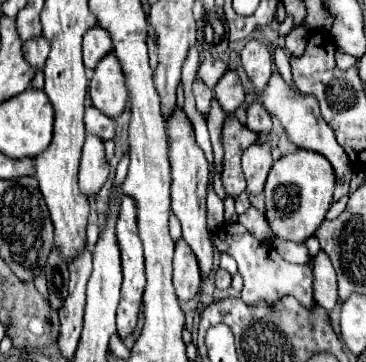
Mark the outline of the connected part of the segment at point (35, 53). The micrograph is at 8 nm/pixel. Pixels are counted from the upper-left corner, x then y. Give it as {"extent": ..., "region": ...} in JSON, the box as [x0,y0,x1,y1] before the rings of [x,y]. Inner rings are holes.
{"extent":[24,36,48,70],"region":[[[40,36],[40,40],[30,40],[28,44],[24,44],[24,60],[26,64],[30,64],[32,68],[42,70],[48,58],[48,42],[44,40],[44,36]]]}

